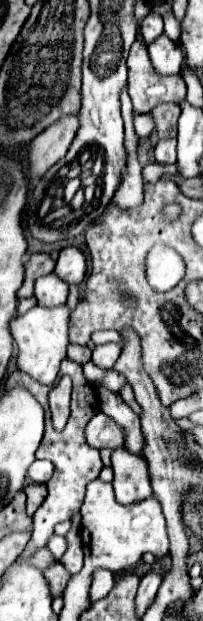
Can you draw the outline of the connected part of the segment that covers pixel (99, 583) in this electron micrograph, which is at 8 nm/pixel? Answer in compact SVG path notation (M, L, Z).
M104 568L96 570L96 572L92 574L90 600L94 602L94 600L104 598L104 596L106 596L106 594L112 590L112 586L114 586L114 574L112 574L112 572L108 572L108 570L104 570Z

